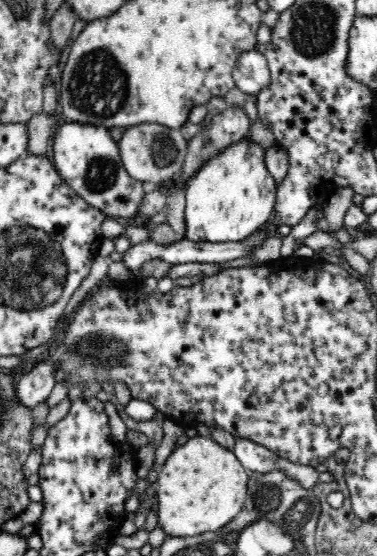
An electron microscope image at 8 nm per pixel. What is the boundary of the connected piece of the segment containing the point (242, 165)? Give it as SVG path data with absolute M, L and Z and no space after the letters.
M246 136L205 160L186 187L186 237L195 242L226 243L247 239L270 220L276 200L276 181L267 169L267 148Z

